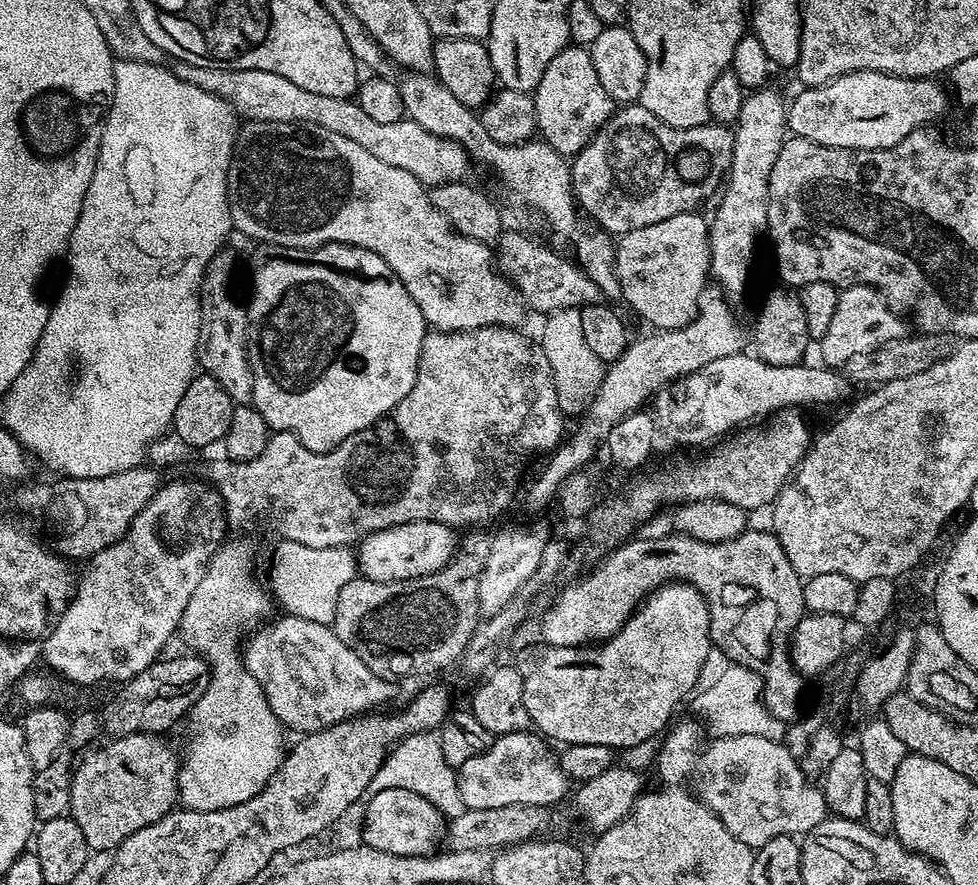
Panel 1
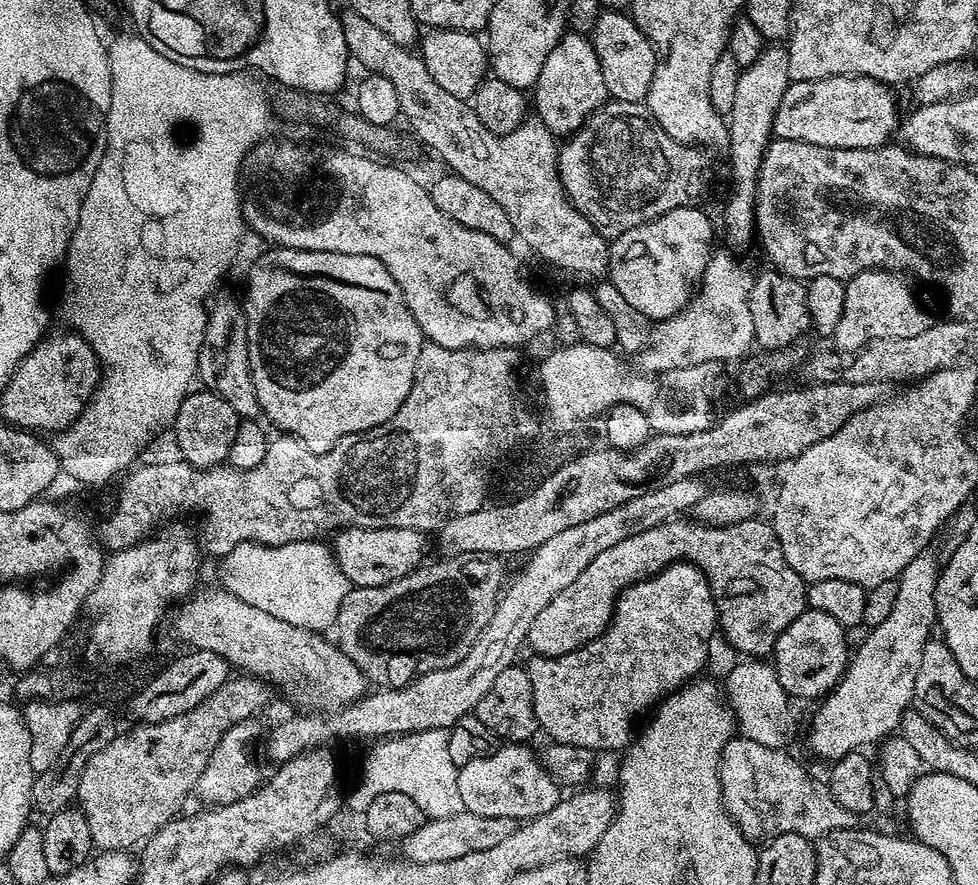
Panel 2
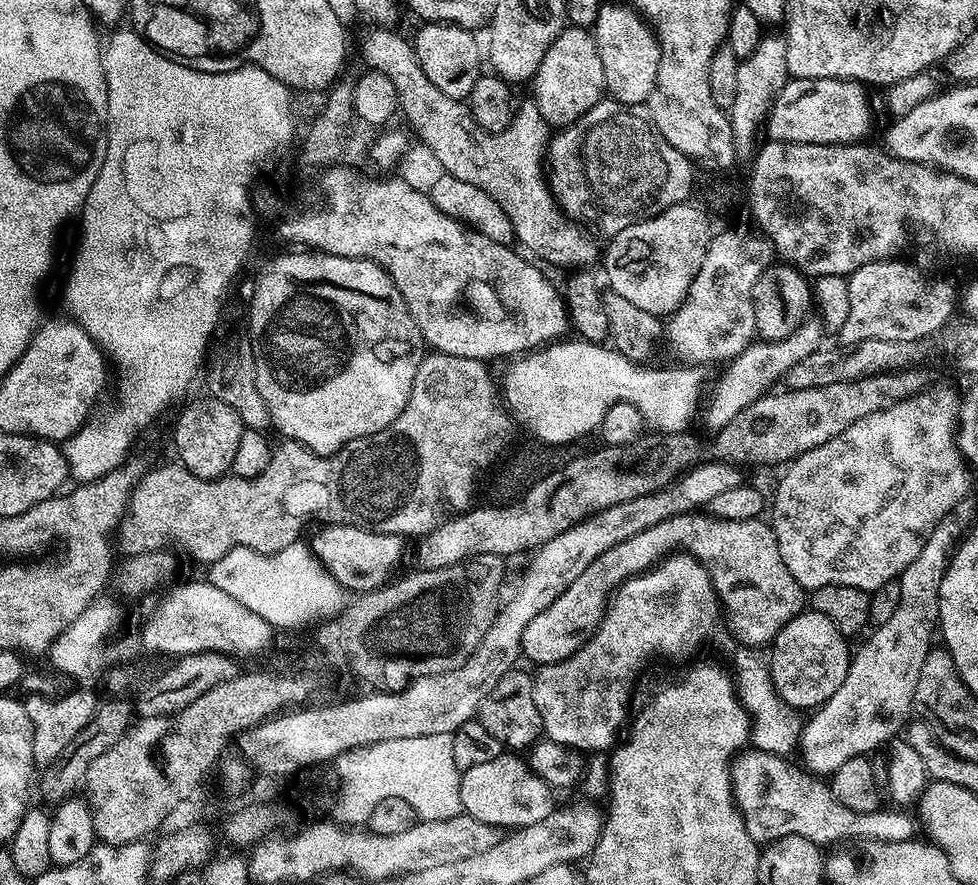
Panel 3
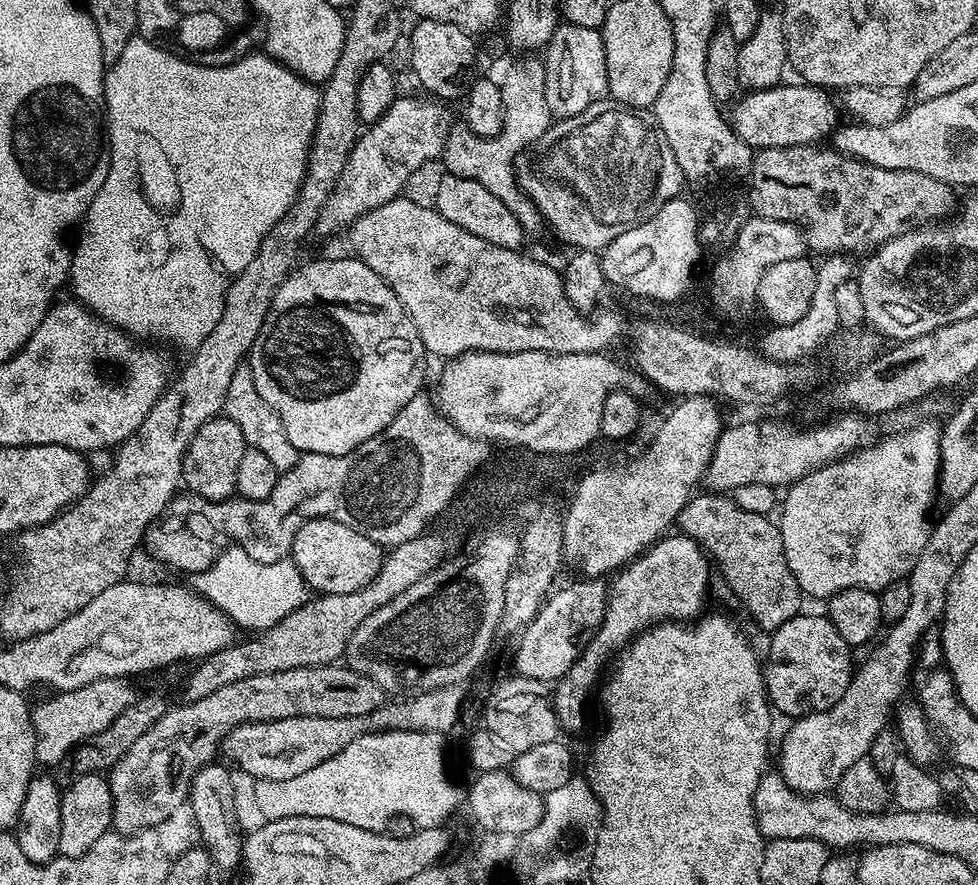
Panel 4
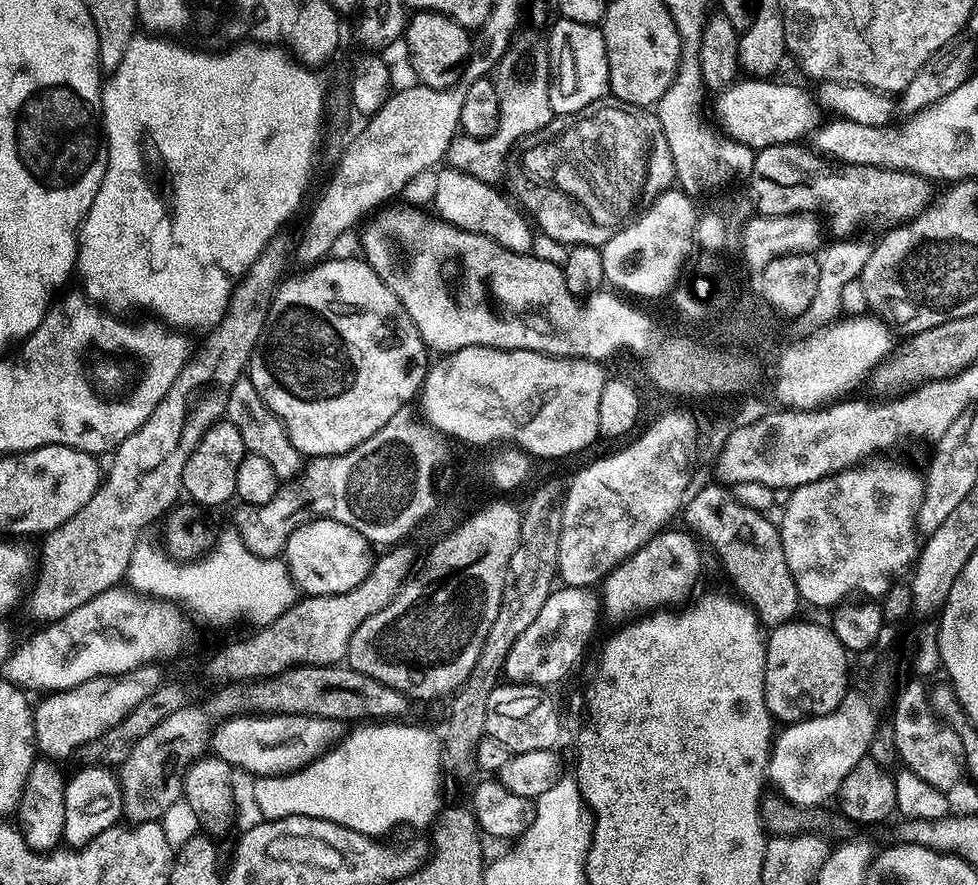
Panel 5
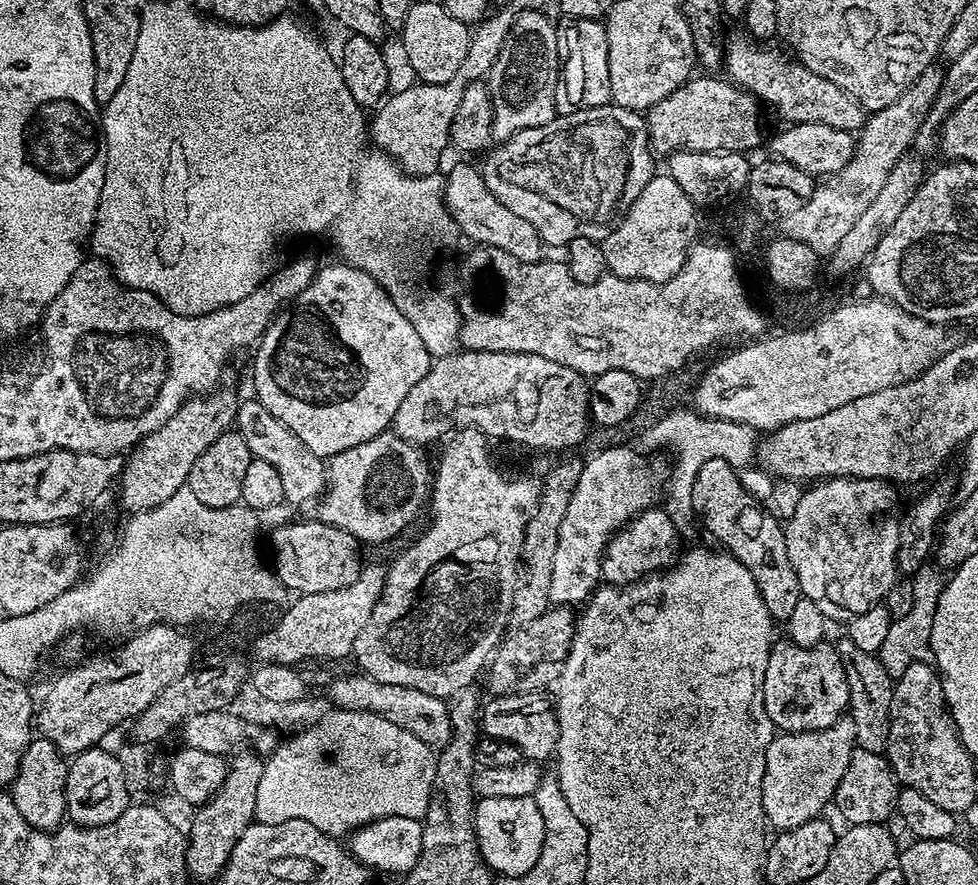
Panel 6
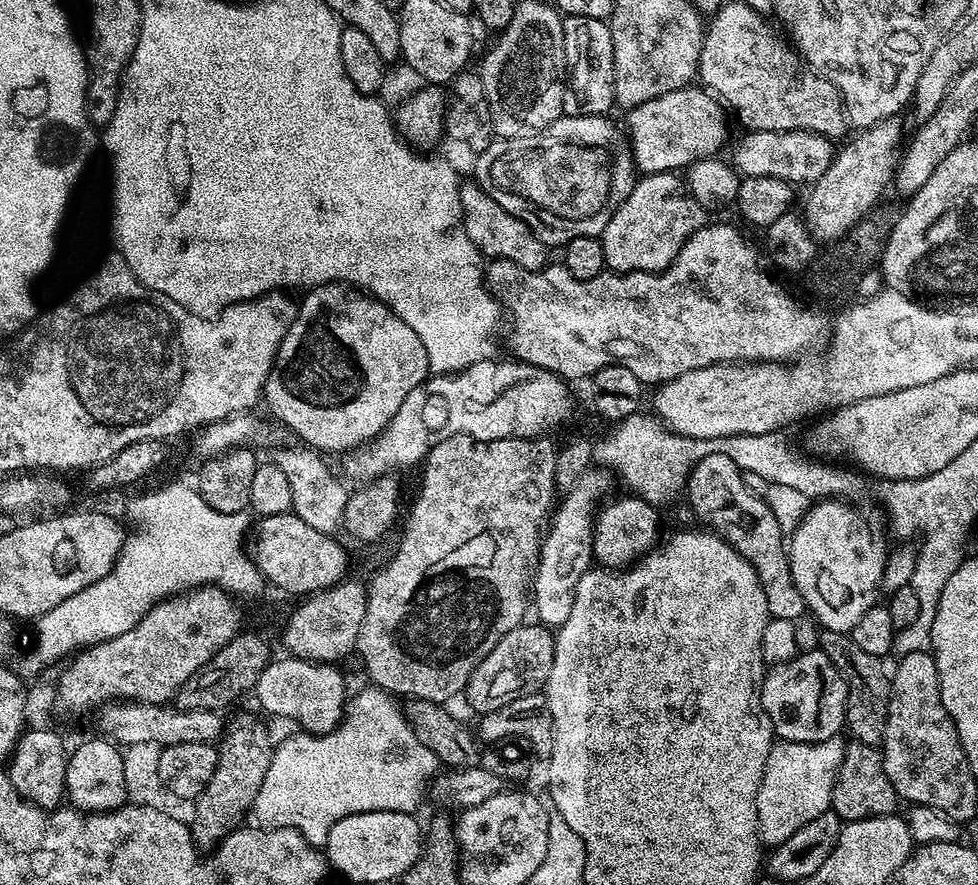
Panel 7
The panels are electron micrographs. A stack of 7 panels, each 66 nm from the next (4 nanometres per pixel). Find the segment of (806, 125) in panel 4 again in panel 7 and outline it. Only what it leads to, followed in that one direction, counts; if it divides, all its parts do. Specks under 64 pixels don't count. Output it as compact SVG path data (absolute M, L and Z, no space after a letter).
M700 86L670 90L670 94L650 98L650 102L642 102L642 106L627 109L626 116L628 116L626 135L632 145L632 157L637 169L644 174L686 170L694 162L715 157L719 153L716 151L724 143L726 143L725 145L729 143L728 124L724 121L725 109L711 92Z

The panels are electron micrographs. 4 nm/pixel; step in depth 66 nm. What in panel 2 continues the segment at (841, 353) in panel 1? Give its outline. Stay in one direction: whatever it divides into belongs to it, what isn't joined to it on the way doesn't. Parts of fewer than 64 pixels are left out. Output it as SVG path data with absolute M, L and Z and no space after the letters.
M882 268L871 269L847 281L844 285L846 307L842 310L842 319L836 327L834 343L847 354L855 354L871 340L914 338L914 334L922 334L932 327L934 317L920 305L919 298L912 293L907 282L909 283L903 275Z

